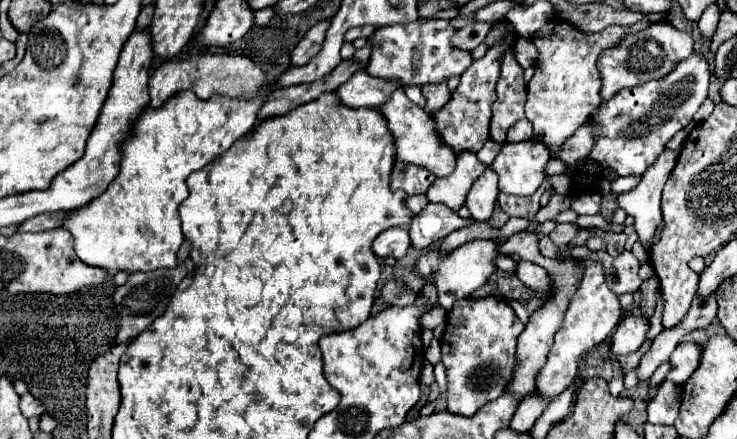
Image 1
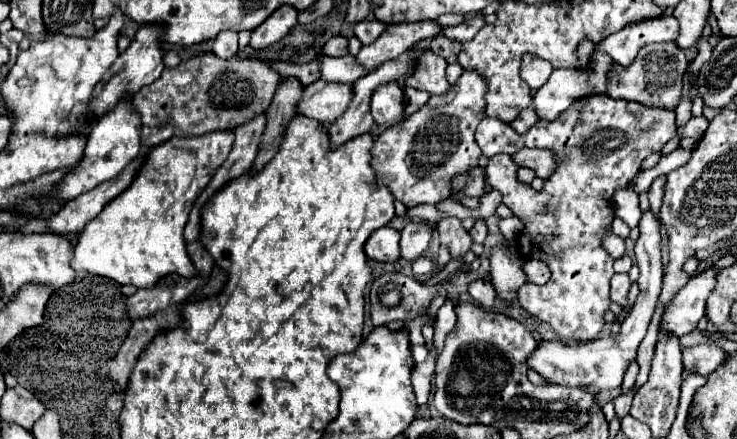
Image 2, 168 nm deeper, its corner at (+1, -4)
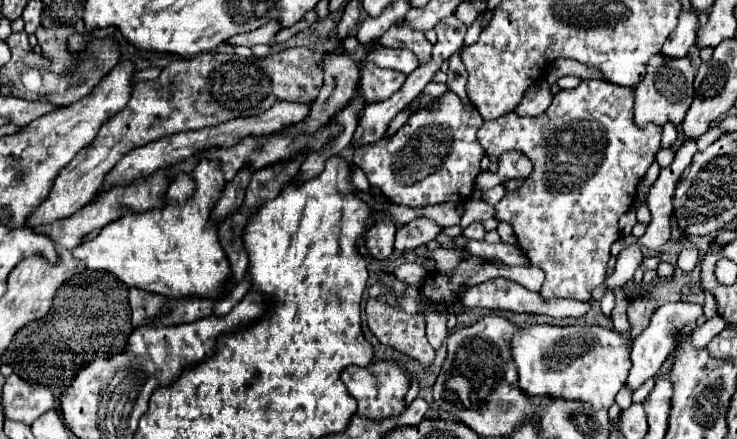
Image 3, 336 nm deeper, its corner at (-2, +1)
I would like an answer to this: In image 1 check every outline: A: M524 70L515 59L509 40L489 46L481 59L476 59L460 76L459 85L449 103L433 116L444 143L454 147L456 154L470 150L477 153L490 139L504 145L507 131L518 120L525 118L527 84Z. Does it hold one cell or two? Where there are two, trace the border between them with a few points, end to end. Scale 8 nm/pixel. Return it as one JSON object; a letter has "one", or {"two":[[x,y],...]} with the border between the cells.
{"A":{"two":[[510,43],[500,57],[496,97],[491,106],[489,122],[490,138]]}}

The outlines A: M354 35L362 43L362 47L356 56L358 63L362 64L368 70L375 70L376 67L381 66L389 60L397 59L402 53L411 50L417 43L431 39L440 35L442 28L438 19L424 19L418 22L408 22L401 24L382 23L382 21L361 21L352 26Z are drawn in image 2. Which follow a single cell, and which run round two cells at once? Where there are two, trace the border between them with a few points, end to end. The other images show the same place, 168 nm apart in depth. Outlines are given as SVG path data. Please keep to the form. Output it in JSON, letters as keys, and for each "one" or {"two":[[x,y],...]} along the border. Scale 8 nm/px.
{"A":{"two":[[387,25],[374,40],[363,46]]}}

